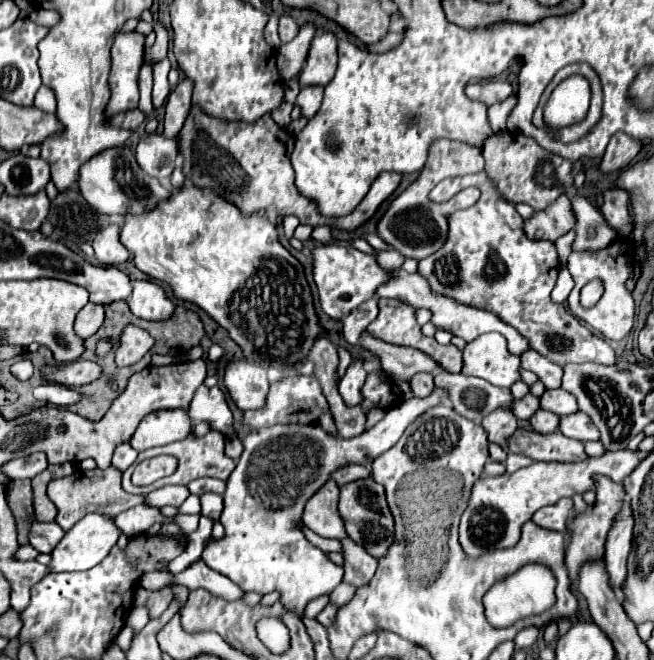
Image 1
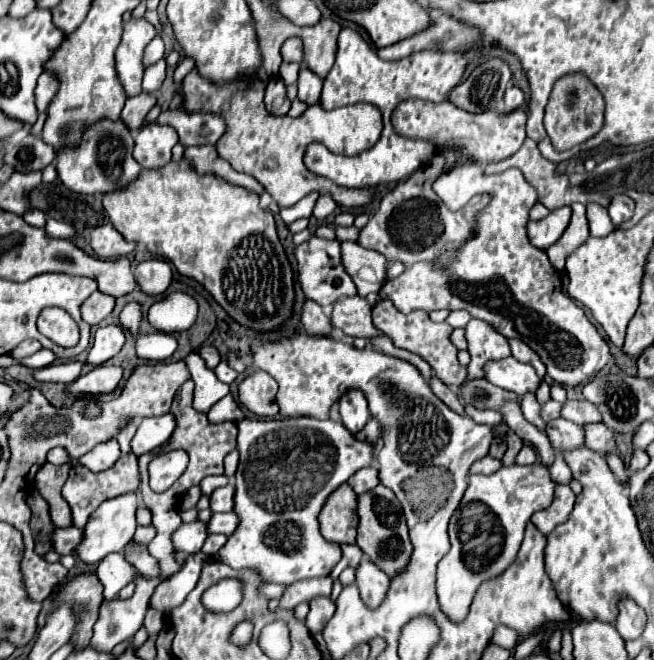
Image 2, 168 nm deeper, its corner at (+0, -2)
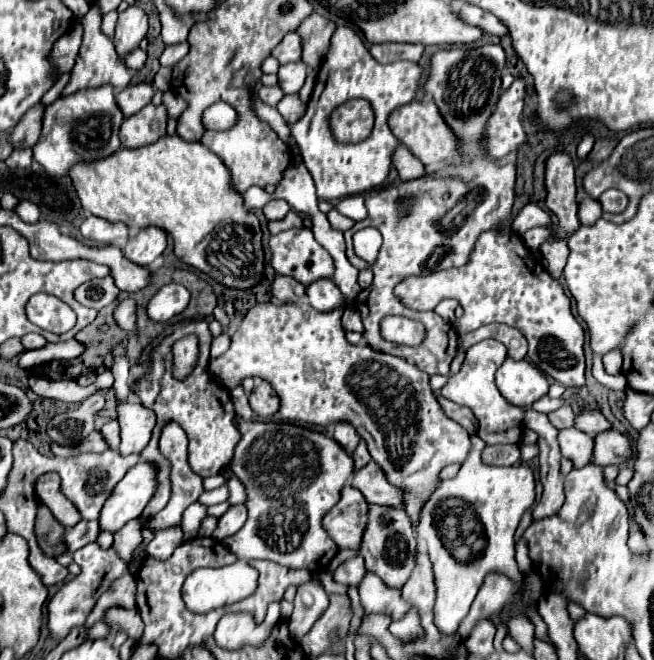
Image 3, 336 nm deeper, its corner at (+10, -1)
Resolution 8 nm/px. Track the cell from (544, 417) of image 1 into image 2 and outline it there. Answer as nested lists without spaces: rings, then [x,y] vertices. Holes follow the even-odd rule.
[[[558,418],[558,420],[552,420],[546,428],[546,434],[552,442],[552,448],[558,452],[558,454],[564,454],[566,450],[574,450],[578,446],[584,446],[584,434],[582,434],[582,426],[570,422],[570,420],[564,420],[564,418]]]

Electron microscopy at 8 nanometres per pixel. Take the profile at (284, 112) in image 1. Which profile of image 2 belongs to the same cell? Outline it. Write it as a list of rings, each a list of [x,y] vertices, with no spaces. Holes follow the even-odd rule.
[[[272,76],[266,86],[266,108],[272,114],[286,114],[290,108],[290,100],[286,98],[286,86],[278,76]]]

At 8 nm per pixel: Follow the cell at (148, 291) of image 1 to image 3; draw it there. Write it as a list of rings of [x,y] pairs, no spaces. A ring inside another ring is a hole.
[[[144,229],[134,235],[134,239],[128,239],[124,247],[124,255],[128,261],[140,265],[140,267],[150,267],[156,257],[162,255],[166,247],[166,233],[160,229]]]

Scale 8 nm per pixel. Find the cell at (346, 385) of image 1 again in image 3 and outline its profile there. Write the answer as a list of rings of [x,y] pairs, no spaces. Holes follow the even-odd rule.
[[[338,421],[338,423],[334,425],[334,435],[332,435],[332,437],[334,437],[340,445],[344,445],[344,449],[348,449],[348,453],[352,453],[354,447],[358,445],[358,441],[360,441],[356,429],[354,429],[350,423],[346,423],[346,421]]]

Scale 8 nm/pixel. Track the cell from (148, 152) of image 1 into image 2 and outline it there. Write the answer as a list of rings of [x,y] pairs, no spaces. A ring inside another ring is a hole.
[[[158,122],[144,124],[136,136],[134,158],[144,170],[166,166],[172,160],[172,146],[176,142],[178,134],[172,126],[162,126]]]

